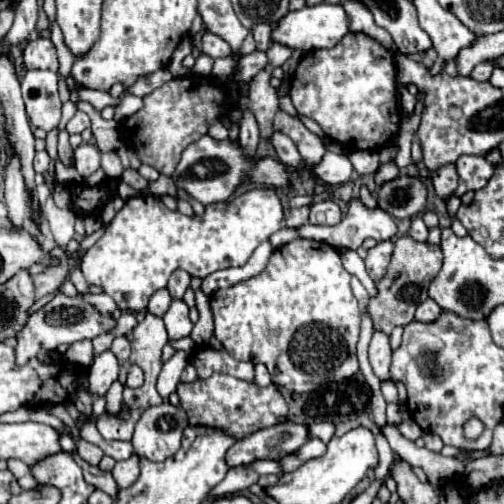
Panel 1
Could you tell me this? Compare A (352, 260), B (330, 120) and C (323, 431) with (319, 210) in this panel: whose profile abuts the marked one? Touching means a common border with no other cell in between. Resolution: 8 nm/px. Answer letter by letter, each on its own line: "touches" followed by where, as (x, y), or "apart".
A: apart
B: apart
C: apart

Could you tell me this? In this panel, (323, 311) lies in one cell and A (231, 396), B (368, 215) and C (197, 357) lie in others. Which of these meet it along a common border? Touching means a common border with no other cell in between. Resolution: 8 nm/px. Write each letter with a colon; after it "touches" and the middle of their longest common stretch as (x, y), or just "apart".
A: touches (277, 386)
B: touches (310, 239)
C: touches (237, 358)

